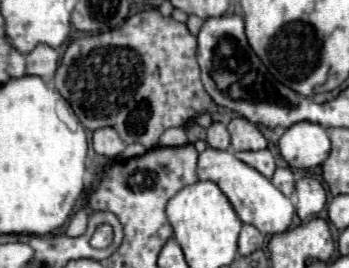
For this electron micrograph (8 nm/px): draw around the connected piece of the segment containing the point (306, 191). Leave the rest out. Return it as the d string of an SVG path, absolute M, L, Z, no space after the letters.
M314 178L298 180L296 182L296 194L298 194L296 214L300 216L300 220L316 216L326 206L326 190Z

